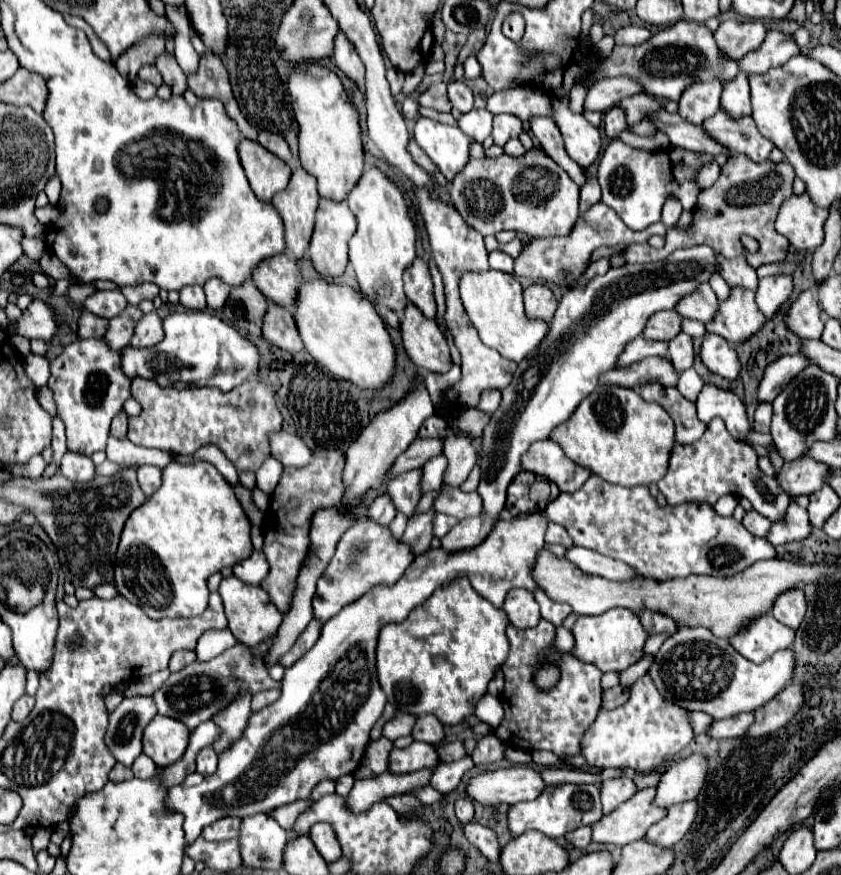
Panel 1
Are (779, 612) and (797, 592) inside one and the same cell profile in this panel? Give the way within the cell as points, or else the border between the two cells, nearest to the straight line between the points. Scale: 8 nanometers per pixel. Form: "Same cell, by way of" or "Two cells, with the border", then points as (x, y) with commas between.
Same cell, by way of (777, 611)

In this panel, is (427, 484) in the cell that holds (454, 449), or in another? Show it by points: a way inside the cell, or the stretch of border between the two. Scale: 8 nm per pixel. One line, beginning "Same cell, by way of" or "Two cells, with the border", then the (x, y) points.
Two cells, with the border (443, 454), (448, 461), (448, 465), (443, 477), (444, 484)

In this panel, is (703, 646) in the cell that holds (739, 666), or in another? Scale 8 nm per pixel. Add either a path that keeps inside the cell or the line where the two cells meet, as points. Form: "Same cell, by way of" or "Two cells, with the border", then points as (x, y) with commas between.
Same cell, by way of (740, 665), (724, 656)

